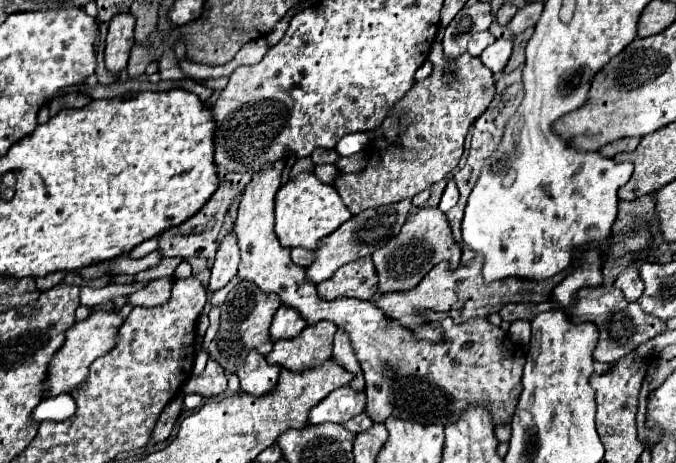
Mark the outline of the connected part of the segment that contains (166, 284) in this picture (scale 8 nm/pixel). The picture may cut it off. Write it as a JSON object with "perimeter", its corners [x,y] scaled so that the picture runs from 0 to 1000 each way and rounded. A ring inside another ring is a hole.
{"perimeter":[[[243,598],[243,603],[231,603],[225,611],[219,611],[213,624],[201,629],[192,637],[192,654],[195,659],[210,659],[210,663],[234,663],[243,659],[251,646],[251,629],[254,629],[254,603]]]}

